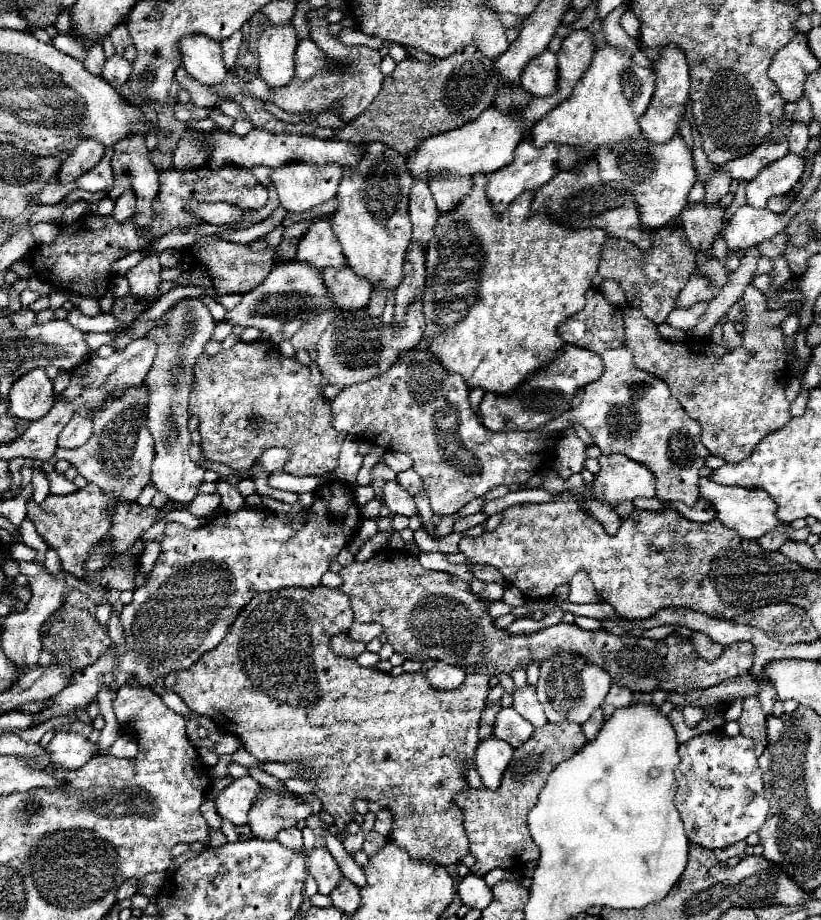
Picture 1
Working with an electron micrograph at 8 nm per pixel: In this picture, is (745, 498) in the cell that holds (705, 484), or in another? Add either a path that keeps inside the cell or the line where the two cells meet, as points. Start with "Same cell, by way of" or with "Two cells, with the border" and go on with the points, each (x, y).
Same cell, by way of (726, 498)

